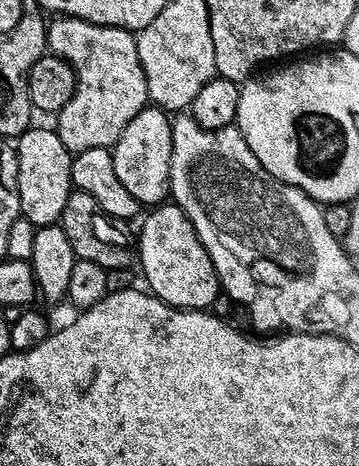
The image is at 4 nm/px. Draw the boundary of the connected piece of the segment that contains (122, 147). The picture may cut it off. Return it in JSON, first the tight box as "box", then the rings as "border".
{"box":[111,104,172,207],"border":[[[149,104],[142,112],[138,112],[138,116],[134,116],[134,120],[130,120],[130,124],[126,124],[122,136],[118,136],[111,151],[114,173],[117,174],[118,180],[122,180],[122,185],[130,191],[130,196],[134,196],[134,200],[140,202],[141,207],[155,207],[169,197],[168,177],[170,176],[170,156],[172,155],[172,123],[169,115],[160,107]]]}

